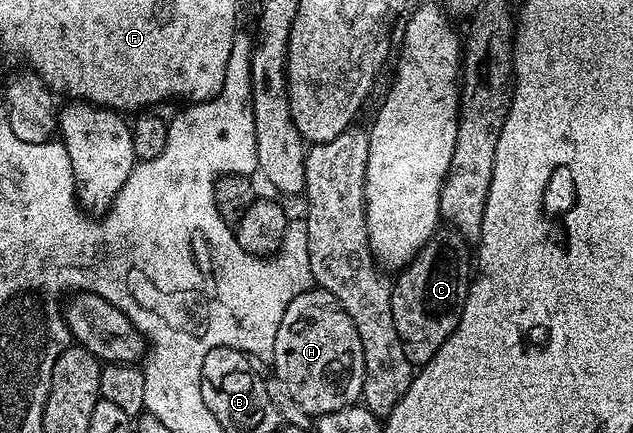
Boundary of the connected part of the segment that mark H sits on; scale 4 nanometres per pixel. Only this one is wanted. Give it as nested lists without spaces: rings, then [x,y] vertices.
[[[306,289],[288,303],[276,334],[273,365],[273,376],[288,387],[289,394],[311,415],[340,411],[362,396],[366,378],[364,343],[360,343],[360,331],[356,331],[356,323],[352,323],[340,299],[327,289]]]

